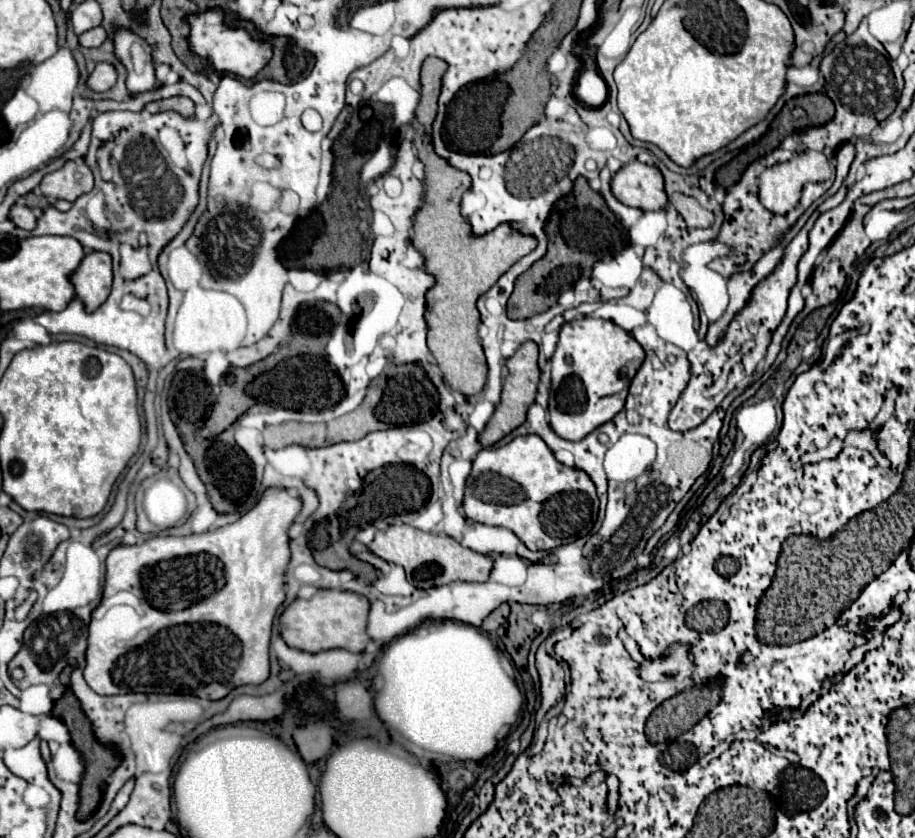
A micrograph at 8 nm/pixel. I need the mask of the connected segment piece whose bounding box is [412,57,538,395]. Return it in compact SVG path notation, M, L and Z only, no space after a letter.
M428 57L422 65L422 75L420 75L420 83L422 83L422 99L420 105L416 109L416 117L414 117L414 129L416 129L416 137L414 137L414 145L418 149L418 157L420 161L424 161L426 165L426 205L416 213L416 221L414 221L414 237L412 243L414 247L424 255L426 259L426 271L432 273L436 277L436 285L426 293L426 321L428 321L428 347L432 351L432 355L438 361L438 367L442 369L444 379L460 393L464 395L480 395L484 385L486 385L486 375L488 375L488 365L486 365L486 355L482 351L480 339L478 339L478 325L480 325L480 313L476 309L476 301L480 295L484 295L488 291L488 287L492 287L518 259L522 259L524 255L528 255L530 251L536 249L536 237L534 235L524 235L520 231L516 231L510 223L500 223L494 231L484 233L484 235L474 235L472 233L472 225L462 217L460 213L460 201L462 195L470 189L472 185L472 177L460 169L450 167L450 163L446 159L442 159L434 147L432 147L432 123L436 119L438 113L438 97L442 91L442 77L448 69L448 63L444 59L438 57Z

